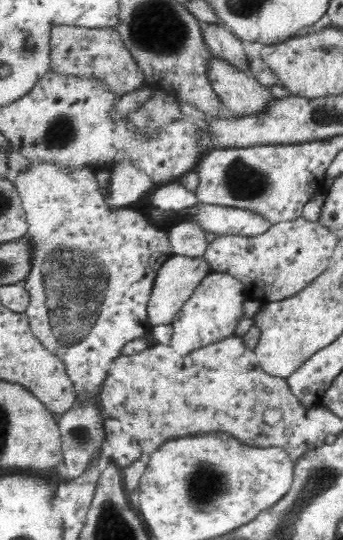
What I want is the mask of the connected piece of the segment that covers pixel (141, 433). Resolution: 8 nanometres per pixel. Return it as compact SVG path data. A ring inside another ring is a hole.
M236 335L200 347L184 356L170 351L168 345L157 343L133 355L119 355L111 362L97 397L107 418L129 421L135 427L135 439L146 454L175 437L219 431L225 431L251 447L281 447L295 461L307 449L305 413L308 410L293 395L286 378L263 371L257 354L245 345L242 337ZM267 409L281 412L281 420L277 421L277 425L266 425L263 421L263 413Z

